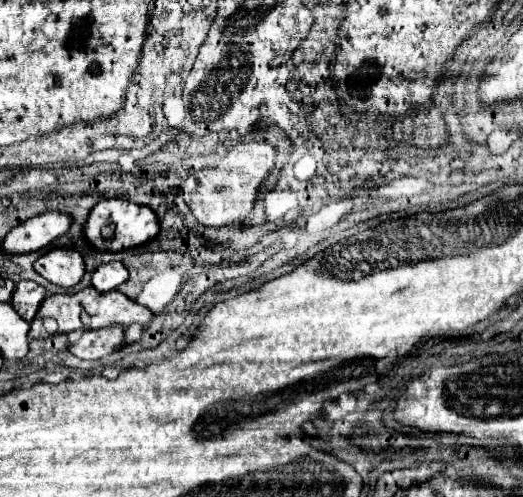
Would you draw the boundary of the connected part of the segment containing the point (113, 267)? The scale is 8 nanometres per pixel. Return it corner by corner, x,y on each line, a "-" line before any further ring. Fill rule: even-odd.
108,262
108,264
100,264
92,272
92,286
98,292
110,292
118,288
126,278
128,278
128,270
124,268
122,262

